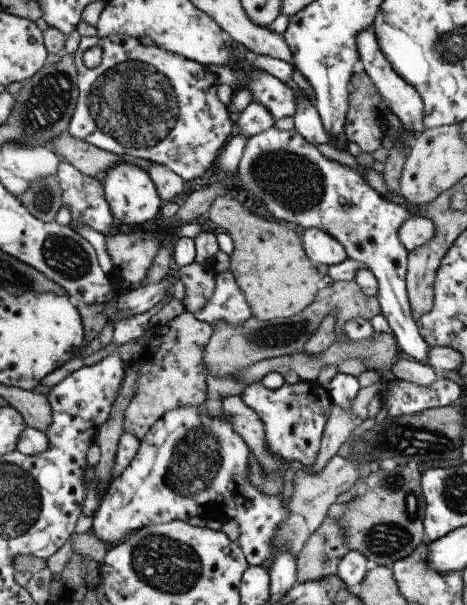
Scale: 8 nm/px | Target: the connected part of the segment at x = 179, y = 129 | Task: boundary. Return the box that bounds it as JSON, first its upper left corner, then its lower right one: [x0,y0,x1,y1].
[68,35,235,181]

